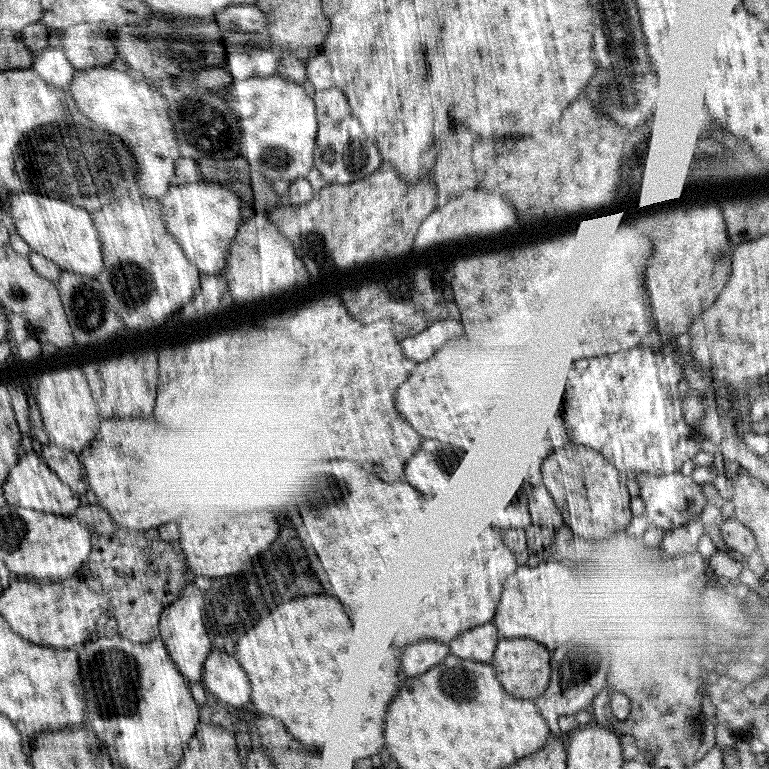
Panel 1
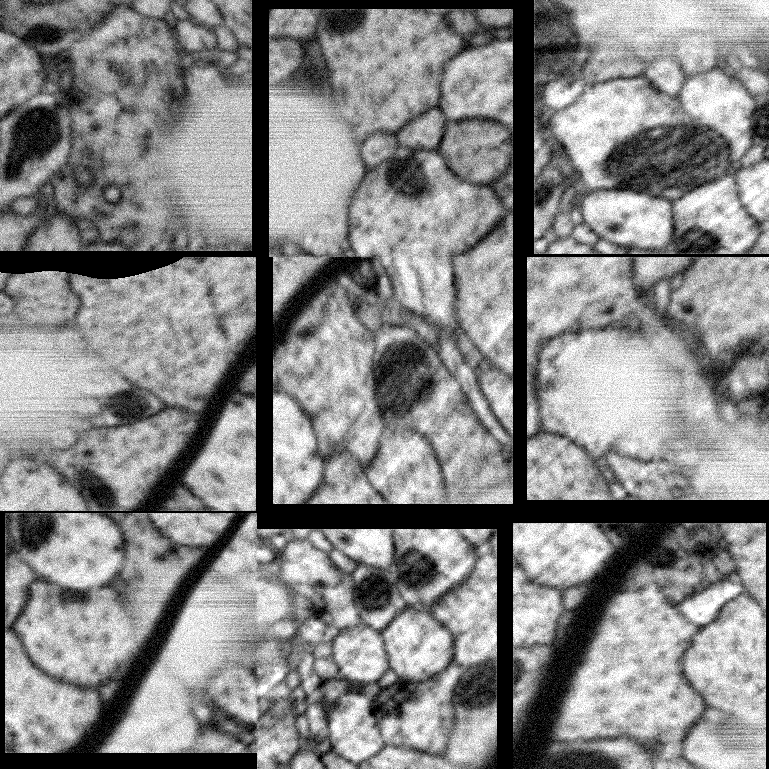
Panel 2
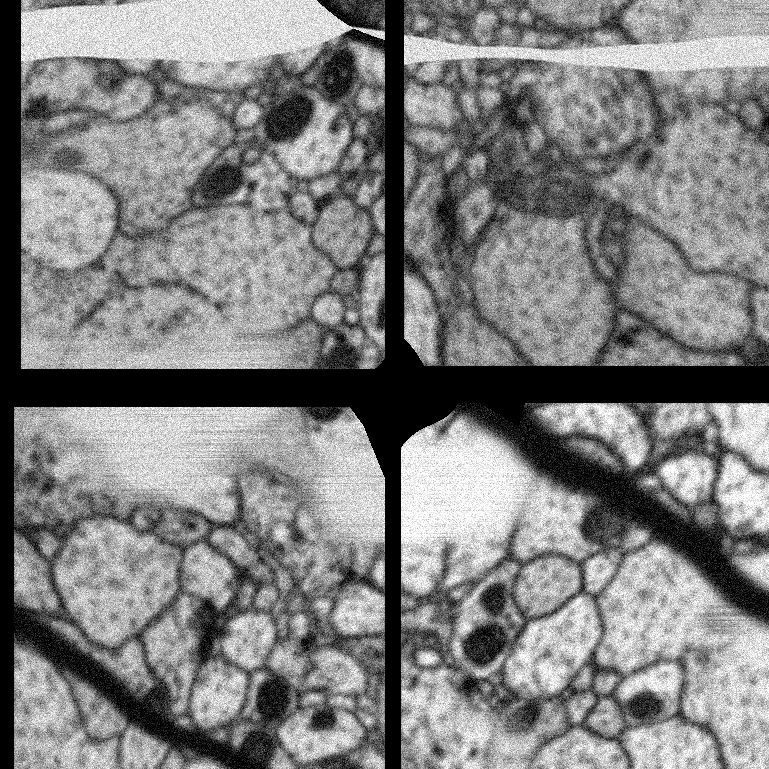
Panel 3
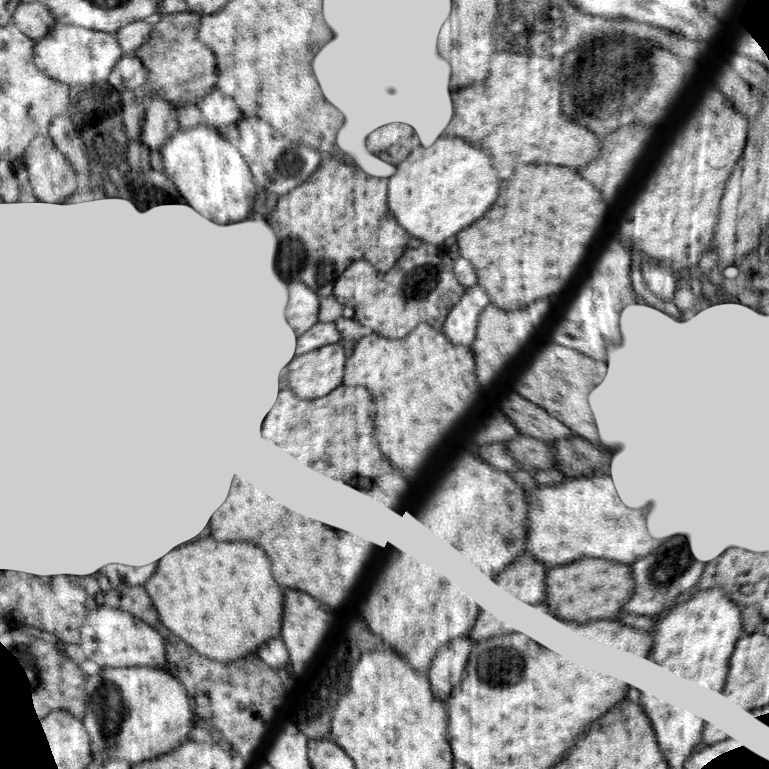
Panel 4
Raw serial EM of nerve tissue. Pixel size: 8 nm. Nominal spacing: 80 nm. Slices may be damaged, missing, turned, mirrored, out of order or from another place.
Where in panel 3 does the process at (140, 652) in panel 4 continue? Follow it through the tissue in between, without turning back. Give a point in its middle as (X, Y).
(211, 495)

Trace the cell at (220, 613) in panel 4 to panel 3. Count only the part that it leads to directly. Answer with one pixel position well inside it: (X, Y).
(113, 576)

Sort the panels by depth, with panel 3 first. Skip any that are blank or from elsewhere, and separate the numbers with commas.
3, 2, 1, 4

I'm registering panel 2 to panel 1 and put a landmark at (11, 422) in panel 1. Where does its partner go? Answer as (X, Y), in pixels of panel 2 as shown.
(292, 735)

